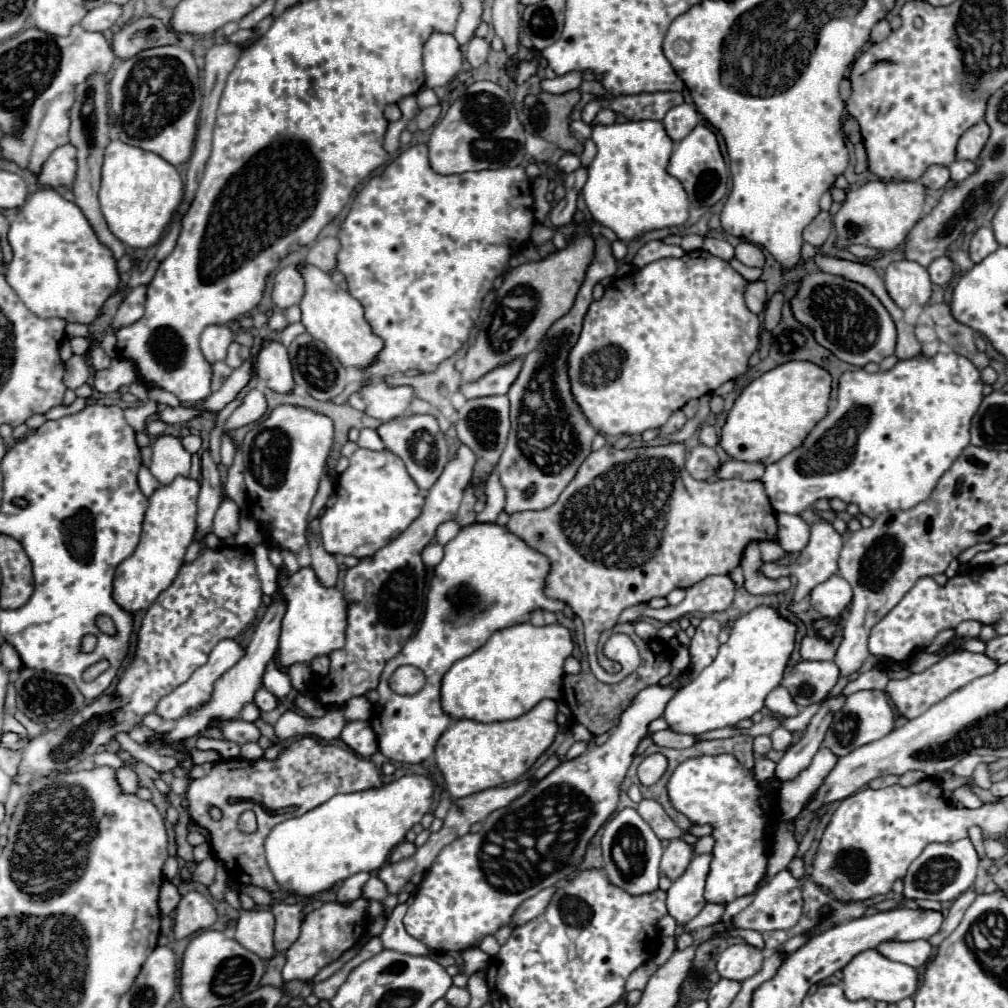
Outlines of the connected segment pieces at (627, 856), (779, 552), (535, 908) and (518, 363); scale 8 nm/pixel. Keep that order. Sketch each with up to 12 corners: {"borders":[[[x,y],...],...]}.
{"borders":[[[634,808],[604,826],[604,872],[630,894],[658,888],[660,838]],[[760,540],[764,562],[784,556],[776,540]],[[546,888],[524,900],[512,916],[512,926],[538,918],[554,890]],[[522,358],[496,366],[472,384],[466,398],[508,394],[518,378]]]}

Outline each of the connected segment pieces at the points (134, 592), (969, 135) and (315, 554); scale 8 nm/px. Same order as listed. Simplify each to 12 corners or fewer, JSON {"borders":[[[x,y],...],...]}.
{"borders":[[[200,482],[150,496],[142,538],[114,576],[114,600],[146,610],[194,540]],[[984,120],[958,140],[958,158],[974,162],[990,138]],[[320,520],[310,522],[312,570],[324,588],[334,588],[338,562],[322,546]]]}

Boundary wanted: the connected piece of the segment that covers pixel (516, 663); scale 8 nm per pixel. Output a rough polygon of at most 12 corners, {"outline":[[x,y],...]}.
{"outline":[[562,624],[508,626],[442,678],[452,718],[512,720],[560,700]]}

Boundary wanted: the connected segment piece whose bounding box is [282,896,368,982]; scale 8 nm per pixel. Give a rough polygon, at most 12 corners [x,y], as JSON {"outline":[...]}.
{"outline":[[368,898],[326,902],[302,920],[282,978],[312,980],[350,950]]}

